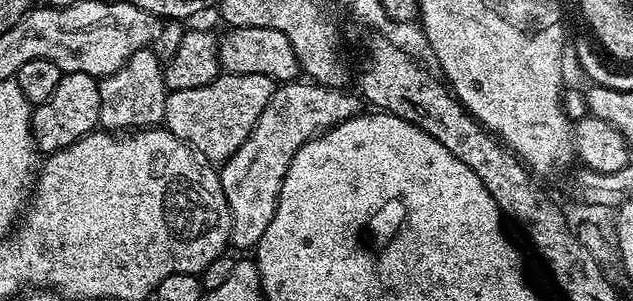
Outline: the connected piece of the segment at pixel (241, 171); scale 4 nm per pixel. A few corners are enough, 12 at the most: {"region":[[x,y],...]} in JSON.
{"region":[[318,83],[276,88],[222,162],[232,246],[254,250],[307,141],[360,112]]}

